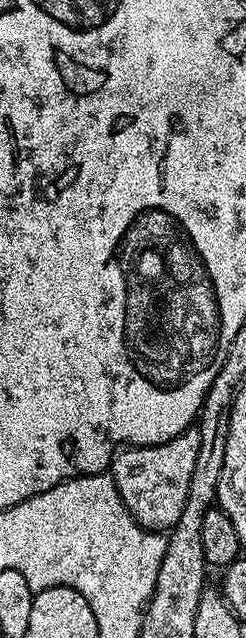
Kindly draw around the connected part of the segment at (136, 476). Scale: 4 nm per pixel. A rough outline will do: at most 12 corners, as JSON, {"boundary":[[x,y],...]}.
{"boundary":[[200,432],[131,446],[108,470],[144,530],[184,512]]}

